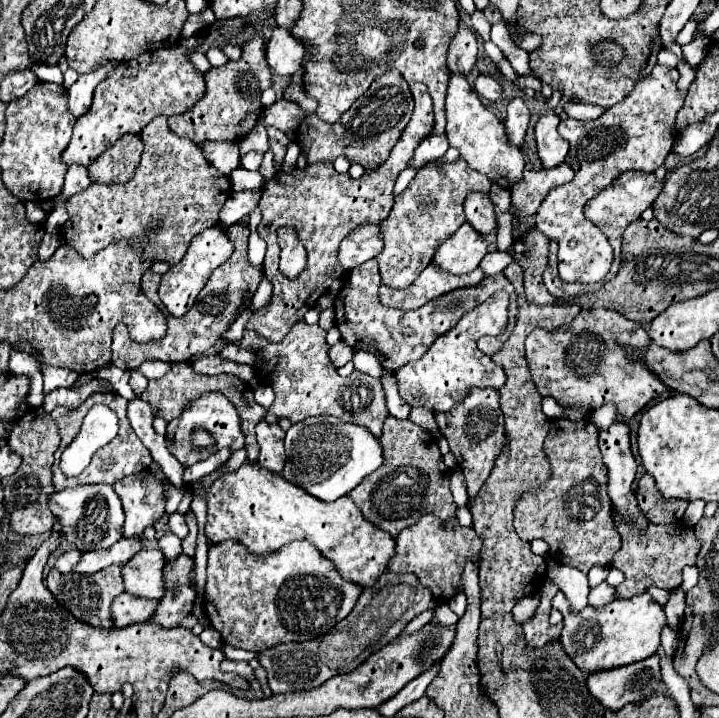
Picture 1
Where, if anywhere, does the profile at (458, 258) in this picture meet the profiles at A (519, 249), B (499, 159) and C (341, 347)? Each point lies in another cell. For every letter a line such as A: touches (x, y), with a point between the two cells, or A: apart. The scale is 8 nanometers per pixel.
A: apart
B: apart
C: apart

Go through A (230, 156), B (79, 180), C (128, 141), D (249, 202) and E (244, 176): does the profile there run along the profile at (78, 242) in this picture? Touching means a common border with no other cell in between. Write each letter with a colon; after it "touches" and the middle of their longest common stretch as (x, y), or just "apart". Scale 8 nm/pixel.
A: touches (211, 163)
B: touches (79, 192)
C: touches (121, 183)
D: touches (221, 207)
E: touches (230, 184)

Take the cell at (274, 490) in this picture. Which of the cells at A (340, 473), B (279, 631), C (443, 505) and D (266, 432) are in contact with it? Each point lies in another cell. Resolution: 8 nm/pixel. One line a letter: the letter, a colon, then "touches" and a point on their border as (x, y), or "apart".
A: touches (311, 493)
B: touches (290, 543)
C: touches (367, 519)
D: touches (267, 469)

